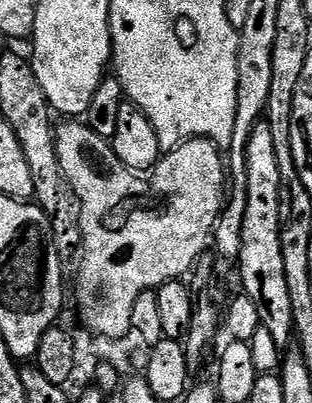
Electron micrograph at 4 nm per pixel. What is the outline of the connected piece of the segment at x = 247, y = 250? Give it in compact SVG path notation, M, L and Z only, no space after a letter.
M267 122L256 124L249 134L245 150L245 169L248 171L248 194L246 195L245 226L241 226L241 250L237 257L239 276L243 279L242 291L253 298L257 306L259 326L269 330L270 337L280 350L292 343L294 328L293 308L289 302L288 283L285 282L284 259L281 254L281 219L280 219L280 167L277 162L277 151L274 150L273 131Z

